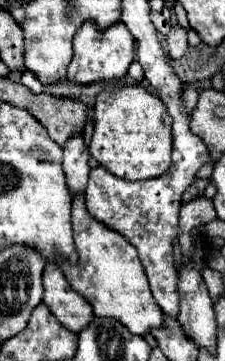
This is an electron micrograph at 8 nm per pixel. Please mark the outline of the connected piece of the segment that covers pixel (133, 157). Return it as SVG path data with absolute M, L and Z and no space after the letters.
M127 86L103 92L95 104L95 124L89 154L111 174L123 180L159 178L171 166L173 118L165 104L151 96L143 86Z

